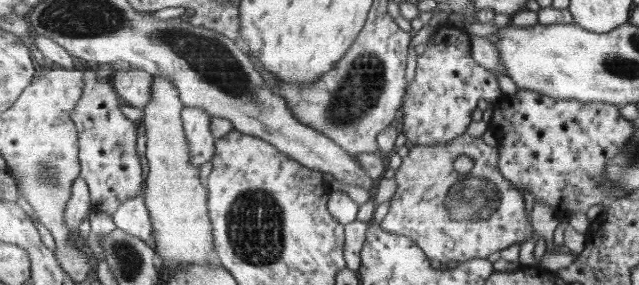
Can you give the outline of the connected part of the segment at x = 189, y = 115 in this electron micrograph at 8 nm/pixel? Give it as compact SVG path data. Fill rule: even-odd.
M185 107L184 129L191 149L192 163L204 165L216 155L216 140L212 133L212 116L201 107Z

